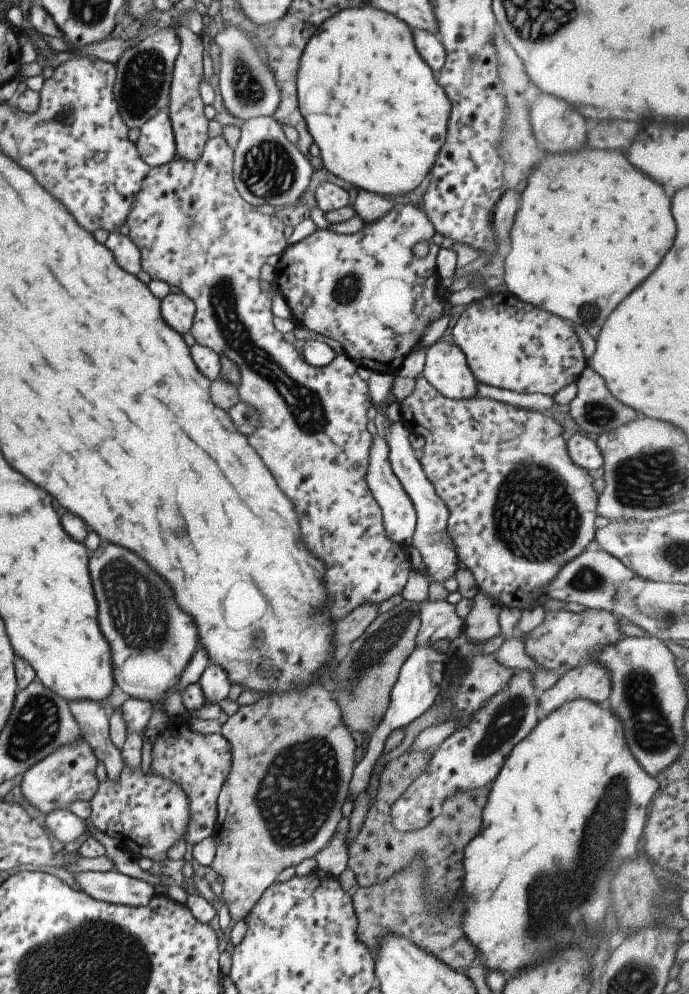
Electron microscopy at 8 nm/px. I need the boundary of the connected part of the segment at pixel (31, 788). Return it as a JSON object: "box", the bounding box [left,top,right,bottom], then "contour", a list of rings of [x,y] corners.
{"box":[20,736,100,815],"contour":[[[82,736],[76,745],[60,748],[28,770],[20,785],[22,794],[30,805],[46,815],[59,809],[68,809],[75,801],[89,802],[100,784],[95,774],[98,764],[97,757]]]}

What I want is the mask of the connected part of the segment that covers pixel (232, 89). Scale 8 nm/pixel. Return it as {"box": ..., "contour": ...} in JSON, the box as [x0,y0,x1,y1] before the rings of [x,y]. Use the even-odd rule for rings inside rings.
{"box":[213,18,281,121],"contour":[[[219,18],[213,32],[213,38],[213,42],[220,47],[220,55],[215,59],[216,75],[220,77],[218,78],[218,86],[222,93],[222,100],[224,101],[226,111],[234,118],[239,118],[243,121],[257,117],[273,116],[279,108],[281,93],[273,72],[269,70],[268,64],[262,62],[262,58],[260,58],[257,52],[258,48],[250,41],[251,38],[240,27],[226,26],[225,28],[223,22],[219,22]]]}

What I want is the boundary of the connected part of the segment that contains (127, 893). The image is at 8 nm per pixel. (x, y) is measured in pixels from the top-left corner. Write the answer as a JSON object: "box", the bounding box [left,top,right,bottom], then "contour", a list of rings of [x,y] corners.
{"box":[72,871,155,907],"contour":[[[117,871],[80,872],[72,874],[83,892],[97,900],[114,905],[144,907],[155,896],[152,885],[146,880],[128,877]]]}

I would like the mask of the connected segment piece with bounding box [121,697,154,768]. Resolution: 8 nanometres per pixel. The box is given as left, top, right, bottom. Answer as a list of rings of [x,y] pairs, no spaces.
[[[123,697],[121,714],[127,729],[125,758],[129,759],[132,768],[140,765],[143,746],[142,732],[147,728],[152,716],[154,704],[149,701]]]

